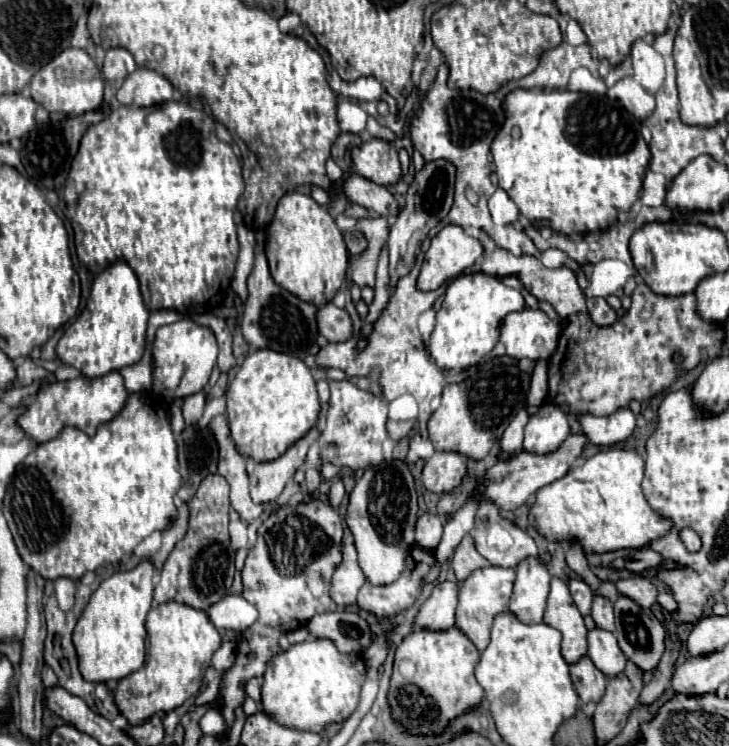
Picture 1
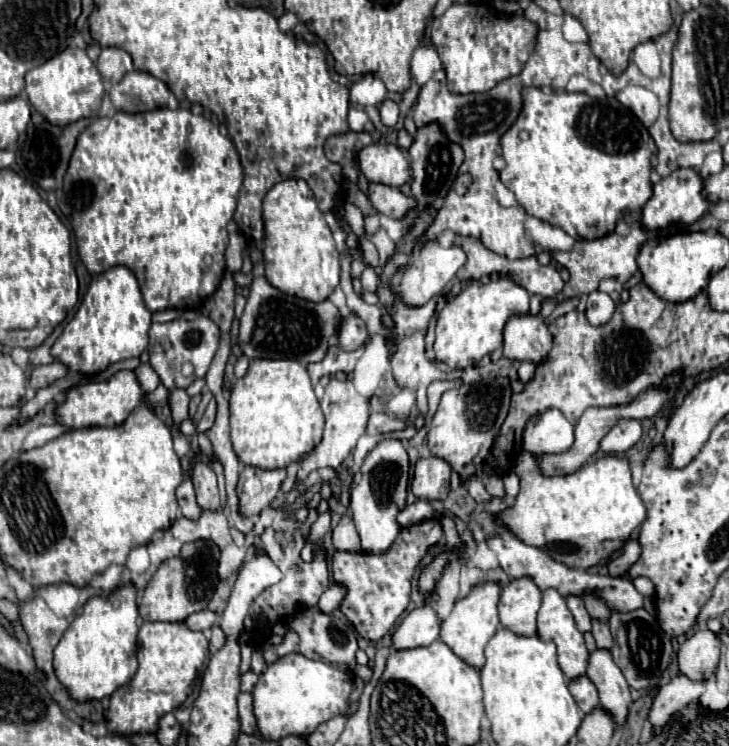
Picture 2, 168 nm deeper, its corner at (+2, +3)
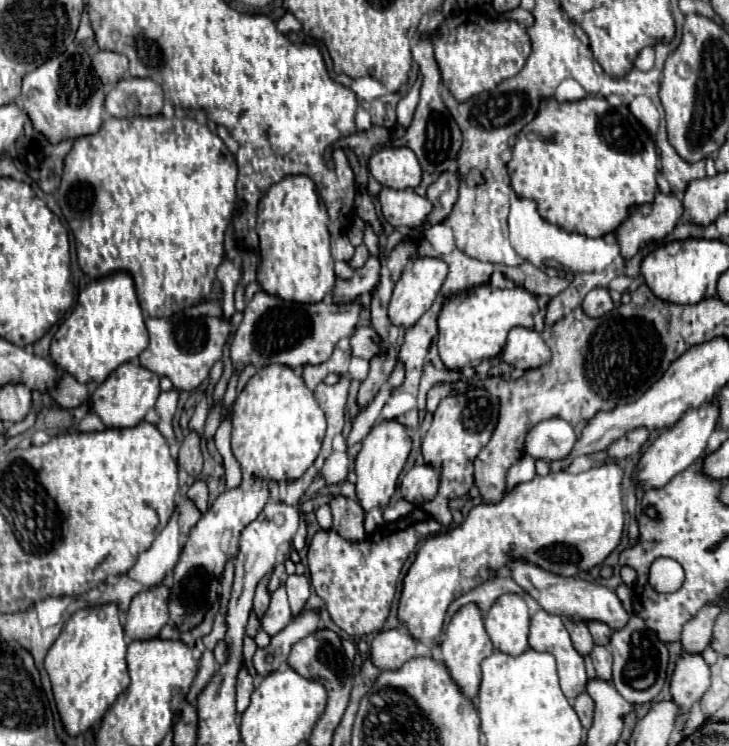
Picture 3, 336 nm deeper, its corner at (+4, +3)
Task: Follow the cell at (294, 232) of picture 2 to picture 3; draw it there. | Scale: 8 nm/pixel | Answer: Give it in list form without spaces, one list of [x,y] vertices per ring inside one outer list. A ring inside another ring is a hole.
[[[287,176],[267,190],[257,214],[257,234],[261,240],[257,282],[267,294],[299,304],[315,304],[331,294],[335,272],[327,224],[327,210],[311,178]]]

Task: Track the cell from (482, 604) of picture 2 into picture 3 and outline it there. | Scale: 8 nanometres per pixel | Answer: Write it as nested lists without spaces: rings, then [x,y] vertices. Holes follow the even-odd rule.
[[[475,604],[463,606],[451,618],[445,638],[441,642],[441,652],[443,652],[443,660],[445,660],[445,666],[451,674],[451,678],[455,678],[455,684],[463,690],[463,694],[467,694],[467,698],[475,700],[479,682],[481,682],[481,662],[483,662],[483,658],[493,654],[493,644],[483,626],[483,614]]]

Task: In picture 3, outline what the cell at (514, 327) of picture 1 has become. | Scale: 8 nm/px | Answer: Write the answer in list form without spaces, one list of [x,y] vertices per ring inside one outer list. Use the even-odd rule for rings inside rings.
[[[517,326],[509,330],[509,338],[503,348],[503,360],[513,368],[531,370],[547,364],[551,360],[551,350],[539,332]]]

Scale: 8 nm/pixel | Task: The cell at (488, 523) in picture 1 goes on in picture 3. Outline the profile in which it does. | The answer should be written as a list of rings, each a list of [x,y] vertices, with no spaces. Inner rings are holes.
[[[511,562],[509,570],[515,578],[515,582],[537,600],[537,604],[549,612],[549,614],[559,614],[563,618],[575,618],[575,622],[607,622],[607,626],[611,626],[611,630],[619,630],[619,626],[627,624],[629,614],[623,610],[619,598],[615,596],[613,590],[601,586],[601,584],[591,584],[591,582],[583,582],[583,580],[575,580],[575,578],[563,578],[559,574],[547,572],[535,564],[529,562]]]

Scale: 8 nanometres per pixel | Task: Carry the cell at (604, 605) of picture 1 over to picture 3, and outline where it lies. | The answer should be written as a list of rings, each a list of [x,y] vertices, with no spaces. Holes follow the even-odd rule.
[[[595,646],[593,652],[591,652],[591,660],[593,660],[593,666],[595,666],[597,678],[603,678],[605,682],[611,682],[613,658],[611,658],[609,650],[605,646]]]

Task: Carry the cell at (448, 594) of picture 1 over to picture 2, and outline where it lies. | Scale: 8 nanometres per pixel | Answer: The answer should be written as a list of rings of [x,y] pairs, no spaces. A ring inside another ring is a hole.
[[[423,604],[415,610],[411,610],[399,628],[393,634],[393,646],[395,648],[417,648],[417,646],[429,646],[433,640],[439,638],[441,620],[435,614],[431,604]]]

